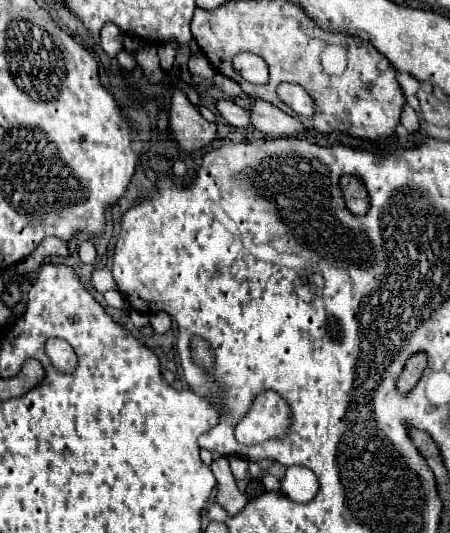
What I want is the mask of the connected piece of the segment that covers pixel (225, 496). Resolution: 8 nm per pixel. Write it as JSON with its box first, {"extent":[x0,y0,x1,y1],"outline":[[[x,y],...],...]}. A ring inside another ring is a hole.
{"extent":[211,456,247,516],"outline":[[[221,456],[221,458],[213,460],[211,470],[217,478],[217,496],[215,496],[215,500],[227,510],[229,516],[235,516],[247,504],[247,498],[245,498],[245,494],[239,492],[239,488],[235,484],[235,478],[229,470],[227,458]]]}

